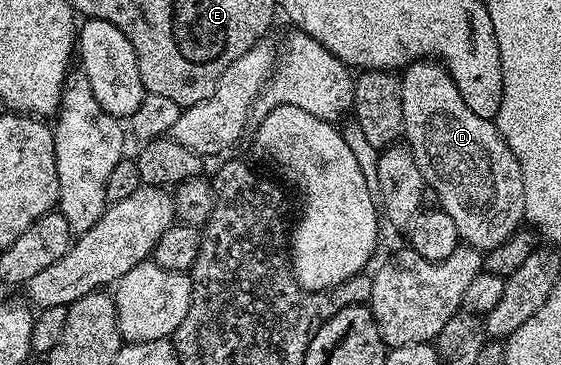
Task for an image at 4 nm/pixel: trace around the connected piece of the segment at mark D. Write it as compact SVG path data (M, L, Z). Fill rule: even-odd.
M419 61L410 64L400 75L402 81L402 104L404 105L405 142L414 154L420 173L426 178L426 186L436 189L436 197L442 202L441 210L456 221L459 240L465 246L475 247L483 253L504 245L506 241L523 226L524 213L524 177L520 165L508 149L502 134L498 132L497 122L476 117L468 109L466 99L460 97L460 89L438 61Z

